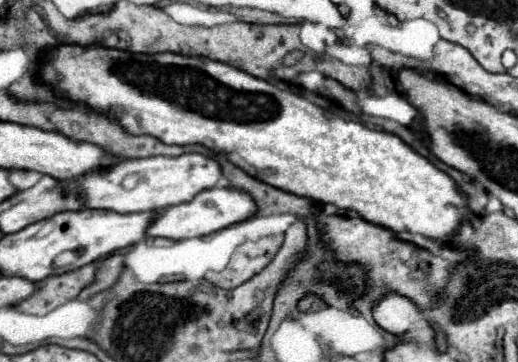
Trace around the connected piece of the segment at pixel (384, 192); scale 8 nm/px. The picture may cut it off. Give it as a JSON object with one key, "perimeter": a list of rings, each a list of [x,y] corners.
{"perimeter":[[[60,45],[56,49],[50,49],[44,57],[44,63],[42,63],[42,71],[40,71],[40,77],[44,83],[50,83],[54,85],[54,89],[64,95],[64,97],[70,97],[70,99],[76,99],[76,101],[84,101],[88,103],[92,109],[100,111],[100,113],[106,113],[108,117],[114,117],[122,123],[122,127],[128,131],[128,133],[134,133],[134,135],[152,135],[168,145],[194,145],[194,143],[200,143],[200,145],[206,145],[210,151],[214,153],[224,153],[228,155],[228,159],[238,165],[240,169],[244,169],[248,175],[260,179],[260,181],[266,181],[282,191],[288,191],[288,193],[294,193],[294,195],[300,195],[300,197],[310,197],[318,203],[332,203],[340,209],[352,209],[352,211],[358,211],[364,219],[368,219],[370,223],[376,223],[376,225],[382,225],[390,231],[396,231],[396,233],[402,233],[402,231],[408,231],[408,233],[416,233],[416,235],[424,235],[424,237],[430,237],[430,239],[438,239],[438,241],[444,241],[444,239],[450,239],[454,237],[462,225],[464,225],[464,211],[460,211],[462,207],[466,207],[466,195],[462,195],[456,187],[456,181],[446,175],[444,171],[440,171],[438,167],[434,167],[426,157],[418,155],[410,145],[406,145],[400,137],[392,135],[392,133],[386,133],[386,131],[376,131],[376,129],[368,129],[366,125],[358,123],[358,121],[352,121],[348,119],[342,119],[342,117],[336,117],[332,115],[331,111],[318,107],[314,103],[310,103],[308,99],[304,99],[302,95],[296,95],[292,91],[282,91],[278,89],[274,83],[266,81],[266,79],[258,79],[242,69],[236,69],[228,63],[222,63],[222,61],[212,61],[212,59],[206,59],[206,57],[184,57],[184,55],[176,55],[176,53],[156,53],[156,55],[136,55],[136,53],[128,53],[128,51],[116,51],[116,49],[106,49],[106,47],[76,47],[76,45]]]}

